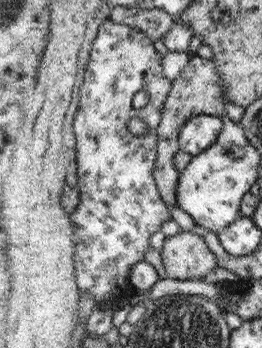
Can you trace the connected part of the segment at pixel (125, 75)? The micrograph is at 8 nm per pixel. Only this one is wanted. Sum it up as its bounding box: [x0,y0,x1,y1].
[72,18,173,304]

